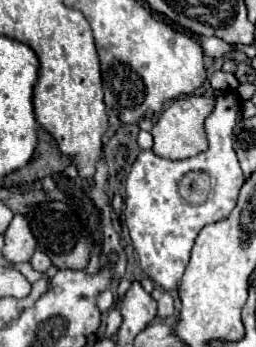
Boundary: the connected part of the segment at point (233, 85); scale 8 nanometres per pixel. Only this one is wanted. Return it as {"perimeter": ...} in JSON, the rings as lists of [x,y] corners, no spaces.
{"perimeter":[[[222,70],[216,71],[212,75],[210,79],[210,84],[212,88],[215,90],[219,90],[219,89],[236,90],[239,86],[239,82],[234,74],[226,73],[226,72],[223,72]]]}

